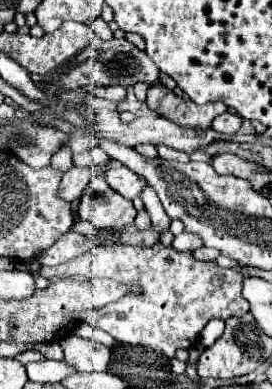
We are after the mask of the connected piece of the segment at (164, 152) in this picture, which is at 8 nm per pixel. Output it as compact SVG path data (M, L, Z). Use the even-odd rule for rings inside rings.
M165 145L157 147L157 151L159 151L159 157L161 157L161 159L167 159L167 161L179 161L179 163L187 163L187 161L189 161L189 155L187 155L187 153L175 151L175 149L165 147Z

